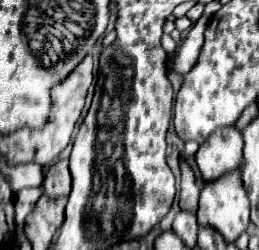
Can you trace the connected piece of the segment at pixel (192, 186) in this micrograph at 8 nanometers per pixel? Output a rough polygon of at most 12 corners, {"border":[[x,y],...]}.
{"border":[[179,155],[181,209],[195,213],[199,201],[197,177]]}

